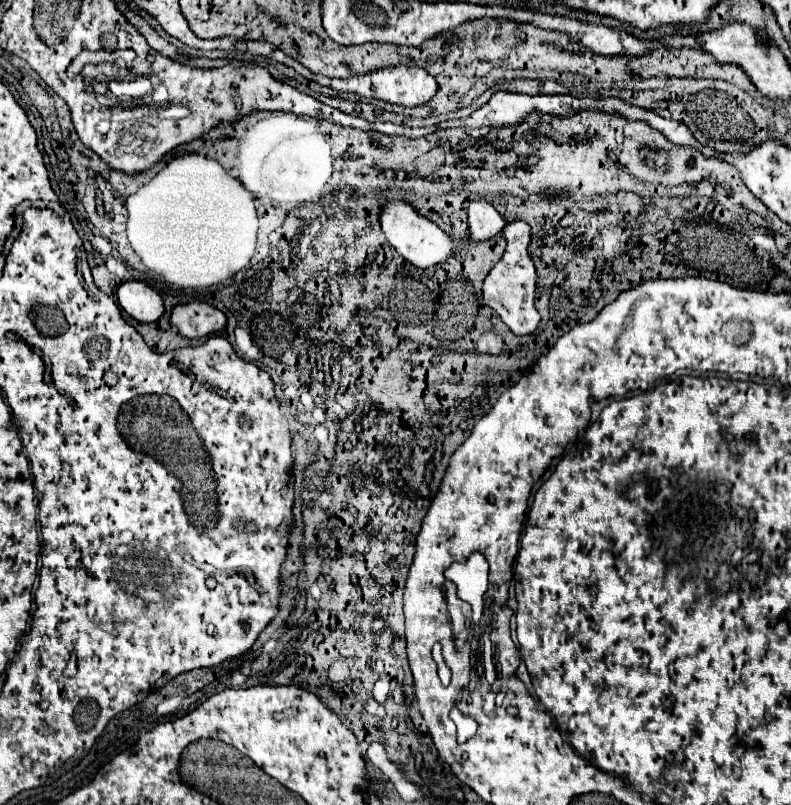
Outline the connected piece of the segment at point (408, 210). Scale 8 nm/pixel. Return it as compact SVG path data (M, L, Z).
M388 202L380 212L380 224L386 240L396 248L398 254L402 254L402 258L406 258L416 268L430 268L434 264L446 262L454 252L456 242L438 224L420 216L406 202Z

